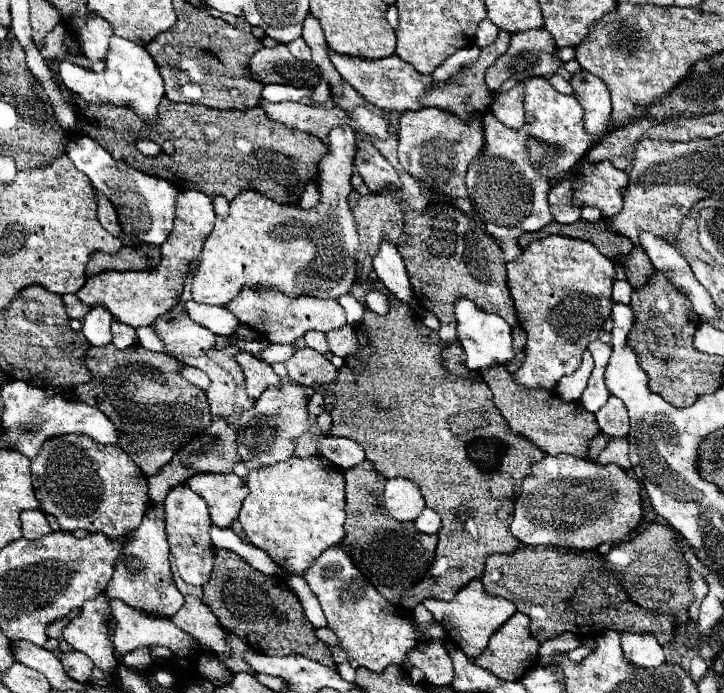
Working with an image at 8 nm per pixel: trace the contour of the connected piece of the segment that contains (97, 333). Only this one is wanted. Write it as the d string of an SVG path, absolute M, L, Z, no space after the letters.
M95 306L83 318L81 332L91 346L105 346L105 344L111 344L111 322L113 322L113 316L105 308Z

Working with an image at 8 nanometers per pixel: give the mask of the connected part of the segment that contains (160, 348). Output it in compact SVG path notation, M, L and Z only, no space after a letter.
M143 326L141 328L141 346L147 350L157 350L157 352L165 352L165 346L161 344L159 336L153 332L151 326Z

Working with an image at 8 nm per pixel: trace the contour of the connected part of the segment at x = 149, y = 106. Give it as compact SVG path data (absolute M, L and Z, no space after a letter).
M111 36L109 54L105 56L105 70L101 72L82 69L65 59L58 62L59 75L64 85L71 92L79 94L85 102L91 102L91 104L111 102L117 106L129 106L141 118L157 116L157 104L163 96L163 78L161 78L161 70L157 68L153 56L149 56L149 52L143 46Z

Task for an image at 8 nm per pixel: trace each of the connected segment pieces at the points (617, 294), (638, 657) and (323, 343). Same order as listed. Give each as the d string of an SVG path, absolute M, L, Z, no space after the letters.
M615 280L615 284L613 284L613 302L629 304L629 300L631 300L631 292L633 292L633 288L631 288L631 284L629 284L627 280L623 280L623 282Z
M621 634L621 646L629 662L643 666L643 668L655 668L665 662L665 652L657 640L649 634Z
M307 332L305 336L303 336L303 340L305 340L305 344L309 346L309 348L313 348L313 350L317 350L319 354L327 354L329 352L329 344L327 344L327 340L325 340L325 334L321 334L321 332Z

